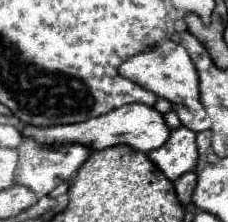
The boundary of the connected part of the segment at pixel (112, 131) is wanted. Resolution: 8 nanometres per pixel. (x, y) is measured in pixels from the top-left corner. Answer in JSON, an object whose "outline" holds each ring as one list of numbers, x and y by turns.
{"outline":[[123,105,117,107,105,115,87,119,83,123,71,123,71,125,51,125,51,127,35,127,35,125,25,125,21,129,21,135,27,139,33,139,41,145,63,145,63,143,79,143,85,145,93,151,97,149,107,149,115,145,129,145,137,151,151,151,161,147,167,137,169,137,169,127,165,125,161,113,157,113,153,107,147,105]]}

